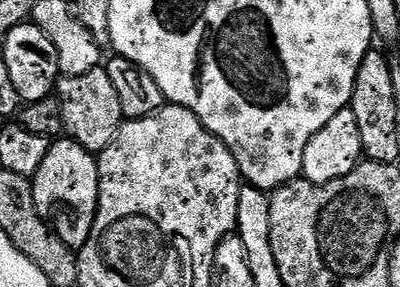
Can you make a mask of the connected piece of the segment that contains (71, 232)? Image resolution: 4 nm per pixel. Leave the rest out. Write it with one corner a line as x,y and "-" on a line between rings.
67,138
57,139
49,143
46,159
42,166
38,166
31,181
38,214
58,234
58,238
66,242
66,246
79,250
90,238
90,230
96,221
96,207
100,197
97,157
78,142

